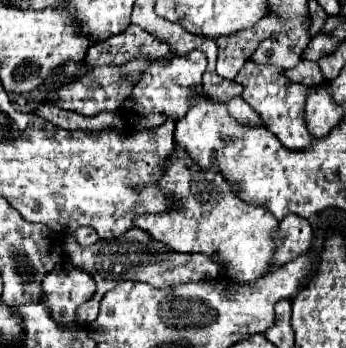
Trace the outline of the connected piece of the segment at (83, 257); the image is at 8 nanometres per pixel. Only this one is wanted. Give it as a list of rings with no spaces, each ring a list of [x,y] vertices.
[[[132,228],[126,234],[122,234],[120,238],[98,240],[98,244],[90,246],[90,248],[80,246],[74,240],[74,236],[68,236],[64,250],[66,250],[70,262],[74,266],[90,272],[96,282],[96,292],[94,292],[92,300],[82,304],[76,312],[76,320],[84,328],[88,328],[98,318],[98,304],[100,304],[102,296],[124,280],[136,280],[136,282],[146,282],[154,288],[164,288],[164,286],[174,286],[174,284],[184,284],[184,282],[204,282],[204,280],[218,282],[226,274],[226,268],[222,264],[218,264],[202,254],[180,254],[180,252],[168,250],[162,242],[156,242],[140,228]]]

